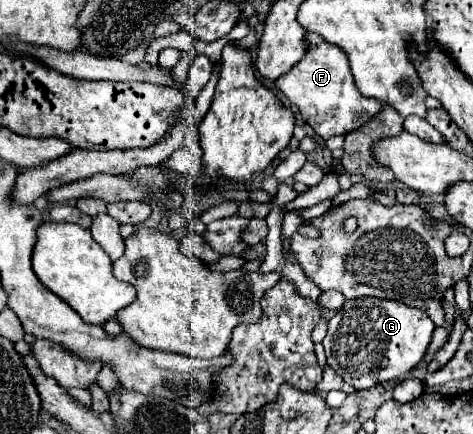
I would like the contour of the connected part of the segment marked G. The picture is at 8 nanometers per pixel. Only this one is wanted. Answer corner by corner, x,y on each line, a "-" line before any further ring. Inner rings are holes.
356,298
346,300
340,312
328,322
328,334
322,340
328,366
340,374
356,390
370,390
376,382
404,378
424,356
434,324
412,306
384,298

